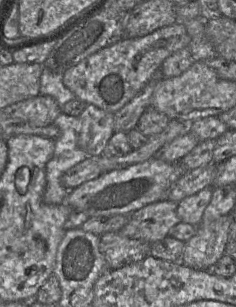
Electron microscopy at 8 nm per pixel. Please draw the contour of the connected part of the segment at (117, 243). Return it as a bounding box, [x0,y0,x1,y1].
[100,232,150,270]

